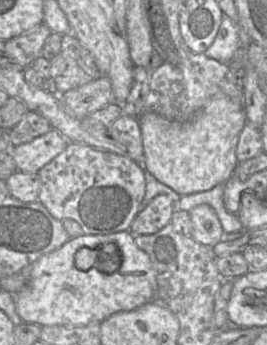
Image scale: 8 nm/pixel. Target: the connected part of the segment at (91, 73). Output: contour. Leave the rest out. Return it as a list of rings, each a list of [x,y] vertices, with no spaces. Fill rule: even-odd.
[[[63,34],[61,49],[50,64],[51,77],[60,92],[102,77],[91,52],[72,34]]]

